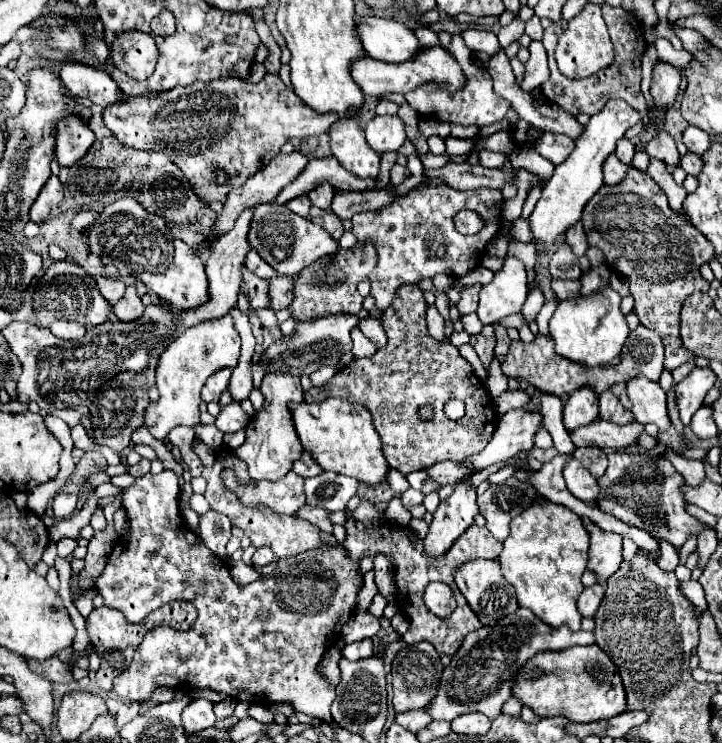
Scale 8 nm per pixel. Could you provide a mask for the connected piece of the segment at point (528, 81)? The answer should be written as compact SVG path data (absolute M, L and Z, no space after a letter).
M530 42L528 50L530 50L530 60L526 64L524 82L520 84L524 90L538 88L540 82L548 78L548 60L546 60L546 50L542 42Z

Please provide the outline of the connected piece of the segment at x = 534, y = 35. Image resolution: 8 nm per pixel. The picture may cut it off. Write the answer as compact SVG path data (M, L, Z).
M532 16L528 22L526 22L526 34L532 38L532 40L542 40L544 30L540 26L540 18L538 16Z

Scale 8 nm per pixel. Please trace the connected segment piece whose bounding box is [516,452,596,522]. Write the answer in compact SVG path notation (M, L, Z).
M560 454L554 460L550 460L548 464L542 466L542 470L538 470L534 476L528 476L526 472L516 472L518 480L524 480L528 484L532 484L542 496L546 496L546 500L556 502L556 504L564 504L566 508L570 508L572 512L576 512L578 516L588 516L594 522L594 514L596 508L594 506L586 506L582 504L578 498L574 498L568 490L566 484L562 482L562 466L566 464L566 460L572 458L570 454Z

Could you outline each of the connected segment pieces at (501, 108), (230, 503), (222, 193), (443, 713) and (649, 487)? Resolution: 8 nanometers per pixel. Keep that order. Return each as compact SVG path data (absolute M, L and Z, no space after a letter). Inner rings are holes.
M454 34L452 36L452 42L450 42L450 46L446 50L460 64L460 68L462 68L462 72L466 76L464 86L458 92L448 92L442 86L436 86L436 82L428 82L426 86L418 86L418 90L414 90L414 92L410 90L410 94L404 94L406 102L422 118L434 118L434 120L442 120L442 122L448 122L448 124L462 124L462 126L476 124L476 126L486 126L486 124L500 122L506 116L506 112L510 108L510 102L506 102L504 98L500 98L500 96L496 96L492 92L492 78L490 78L488 70L474 60L472 50L464 44L464 40L462 40L460 34Z
M232 450L226 452L226 458L222 460L216 460L216 464L212 468L206 468L202 472L202 476L206 478L208 482L208 488L206 488L206 500L210 504L212 510L224 514L230 518L230 522L238 528L242 528L242 532L252 540L252 546L256 548L262 548L262 546L270 546L276 554L276 558L286 558L286 556L296 556L296 554L302 554L302 552L308 552L308 550L314 550L316 546L322 546L322 544L328 544L328 546L336 546L338 540L324 532L324 530L318 530L318 526L310 524L310 522L304 522L300 518L294 518L294 516L284 516L284 514L274 514L270 510L264 510L264 508L246 508L242 506L236 496L232 492L228 492L224 486L222 486L222 480L220 480L220 472L224 468L234 468L236 470L236 476L240 482L248 482L250 476L248 476L248 470L246 470L246 464L242 464L242 460L238 460L236 456L232 456Z
M266 74L258 84L248 84L242 78L222 78L212 82L194 82L186 88L174 88L168 92L162 92L158 98L126 98L124 102L110 106L104 110L104 124L112 130L112 134L126 146L138 148L138 150L156 150L164 152L172 158L172 162L184 172L184 176L194 186L194 192L204 202L224 202L230 188L240 186L246 182L246 178L254 176L262 166L266 166L282 148L286 138L290 136L316 136L322 132L328 132L332 122L338 116L332 112L318 114L316 110L310 110L292 88L284 86L278 74ZM224 168L230 176L230 184L224 188L218 188L214 182L214 170Z
M518 608L514 614L502 618L494 626L482 626L480 630L466 634L462 646L456 650L450 664L444 668L436 690L436 698L434 702L430 702L430 706L426 706L426 712L430 712L432 720L446 722L452 722L456 716L466 712L482 712L484 716L494 718L502 712L504 702L512 696L514 678L530 658L534 658L540 652L566 650L576 644L594 644L594 634L584 630L572 632L566 626L562 626L560 630L552 630L530 610ZM456 656L466 656L464 664L460 660L458 668Z
M622 450L612 452L608 454L608 470L598 478L598 484L602 490L596 502L602 512L620 518L628 526L644 528L652 536L668 540L672 546L682 546L690 534L698 534L702 530L702 522L694 520L684 510L684 496L680 492L684 480L664 456Z

